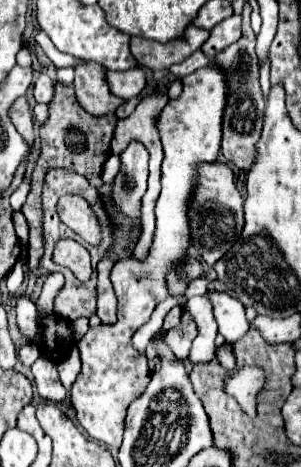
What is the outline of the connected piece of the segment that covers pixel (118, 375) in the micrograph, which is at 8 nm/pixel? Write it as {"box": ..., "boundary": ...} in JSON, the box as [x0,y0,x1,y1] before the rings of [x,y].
{"box":[71,63,227,449],"boundary":[[[209,63],[181,81],[183,93],[169,101],[159,115],[159,135],[165,159],[161,177],[163,189],[155,205],[157,229],[151,253],[145,263],[127,257],[113,265],[111,283],[119,301],[117,323],[89,329],[77,343],[83,361],[81,373],[71,387],[71,403],[77,411],[77,421],[91,439],[115,449],[119,449],[122,444],[127,405],[145,391],[151,377],[147,369],[147,357],[131,347],[131,335],[149,321],[155,305],[167,297],[163,271],[171,269],[171,263],[179,263],[189,249],[187,201],[193,191],[197,165],[203,161],[215,161],[221,147],[223,109],[227,107],[227,75],[215,63]]]}

